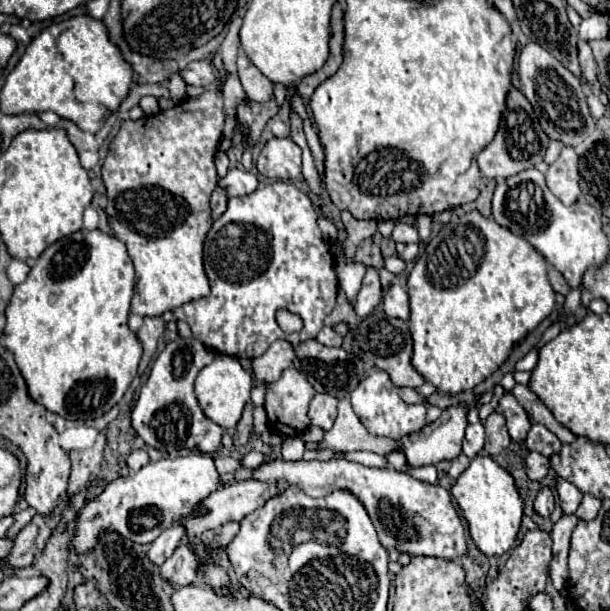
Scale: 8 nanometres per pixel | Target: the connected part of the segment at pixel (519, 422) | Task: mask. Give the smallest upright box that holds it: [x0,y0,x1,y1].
[495,392,531,440]

